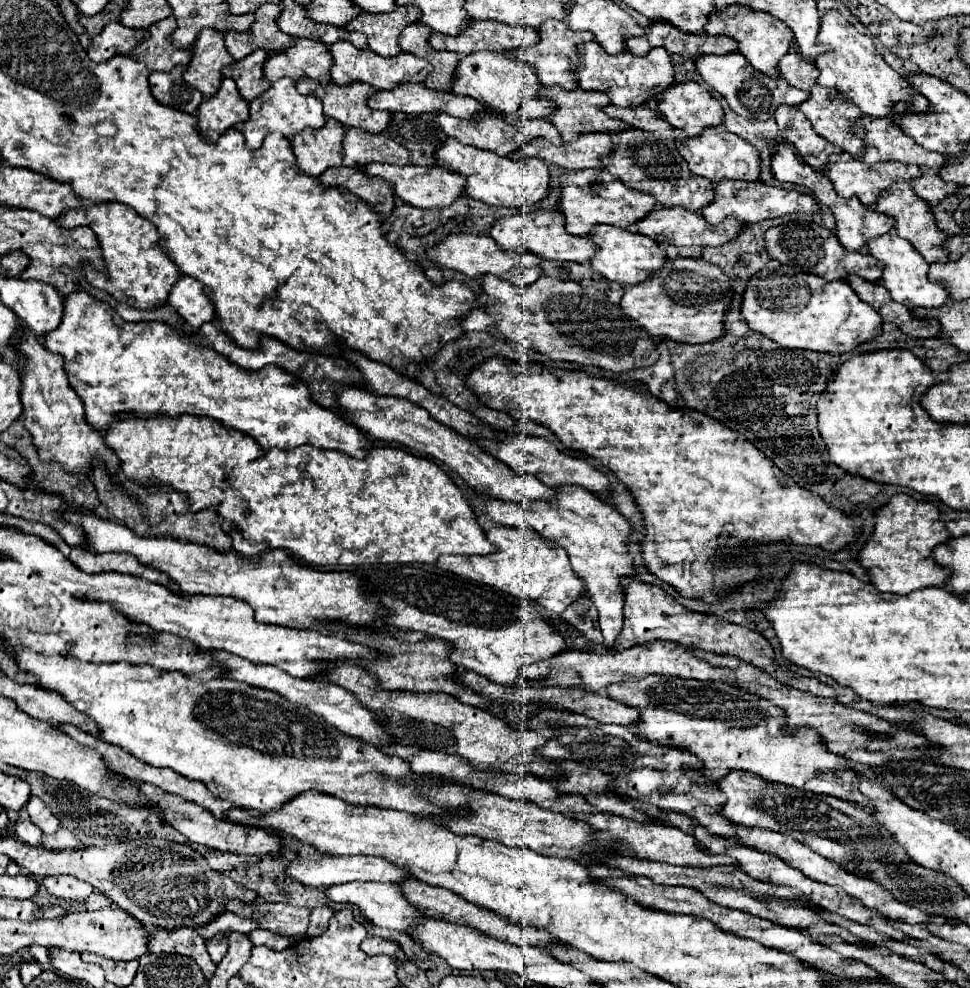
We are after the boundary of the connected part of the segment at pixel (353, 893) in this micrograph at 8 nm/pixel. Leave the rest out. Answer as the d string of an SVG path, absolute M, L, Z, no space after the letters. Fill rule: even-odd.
M352 881L352 883L340 883L340 885L328 885L328 887L322 887L320 889L330 901L336 901L336 903L350 903L350 905L356 905L360 909L360 913L370 919L374 925L378 927L388 927L388 929L394 929L394 931L400 931L400 933L410 933L410 925L422 917L422 913L418 909L414 909L402 895L400 887L394 883L394 885L388 885L388 883L376 883L376 881Z

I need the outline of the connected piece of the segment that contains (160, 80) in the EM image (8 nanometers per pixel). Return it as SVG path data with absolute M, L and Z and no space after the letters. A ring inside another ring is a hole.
M178 65L170 71L150 73L150 87L152 87L152 95L160 103L186 113L194 113L198 105L204 101L204 95L182 79L184 69L186 69L184 65Z

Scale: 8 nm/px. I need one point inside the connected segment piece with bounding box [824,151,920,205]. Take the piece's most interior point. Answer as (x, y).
(850, 176)

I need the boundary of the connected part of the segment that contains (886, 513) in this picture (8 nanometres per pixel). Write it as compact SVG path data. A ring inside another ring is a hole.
M898 493L886 505L876 507L876 513L874 513L874 531L872 531L870 539L866 541L866 545L860 549L858 563L866 569L866 575L870 577L870 583L876 589L880 589L880 591L904 595L904 593L912 593L912 591L916 591L920 587L942 587L944 581L948 579L948 571L940 569L932 561L930 551L932 551L934 545L944 543L948 537L950 537L950 533L946 531L944 523L940 521L938 509L934 505L914 501L906 493Z

